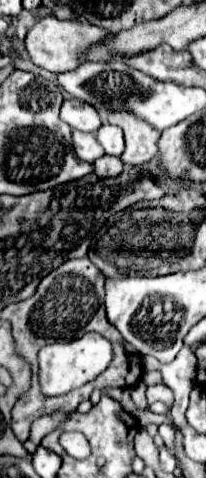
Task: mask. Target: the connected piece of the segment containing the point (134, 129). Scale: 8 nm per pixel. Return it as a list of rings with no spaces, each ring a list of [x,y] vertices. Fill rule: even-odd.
[[[109,115],[111,125],[119,125],[125,133],[125,151],[121,161],[127,165],[143,165],[159,155],[159,131],[133,115]]]

